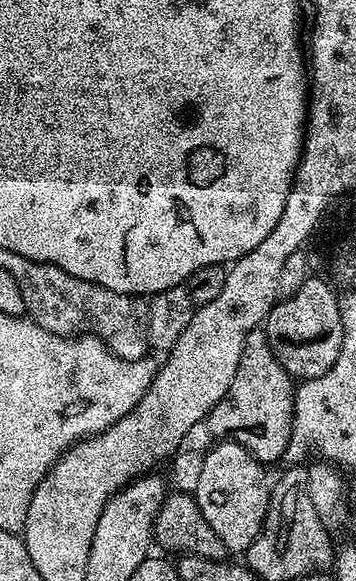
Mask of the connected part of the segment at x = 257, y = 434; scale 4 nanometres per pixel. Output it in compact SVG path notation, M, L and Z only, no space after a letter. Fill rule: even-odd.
M253 328L247 334L247 342L243 342L243 358L239 358L239 370L235 370L235 378L231 382L231 390L219 398L219 402L209 411L207 425L209 432L218 441L230 440L247 449L252 456L261 461L262 465L269 466L272 460L280 461L285 455L291 430L293 429L293 394L295 381L275 358L271 346L267 342L261 328Z

